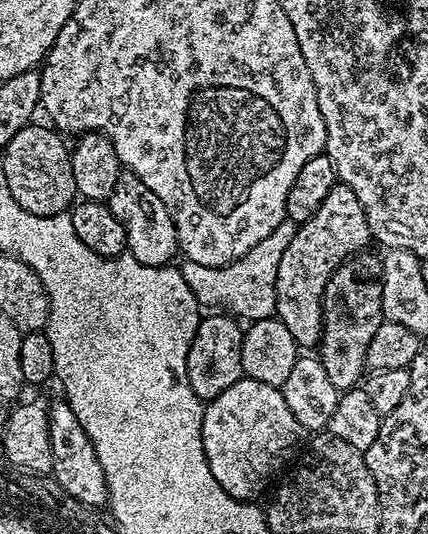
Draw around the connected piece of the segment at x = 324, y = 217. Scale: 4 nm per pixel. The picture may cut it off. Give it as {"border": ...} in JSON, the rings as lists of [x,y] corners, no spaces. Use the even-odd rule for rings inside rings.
{"border":[[[339,181],[331,193],[327,193],[323,205],[315,209],[308,221],[298,226],[291,245],[284,250],[279,262],[276,318],[287,327],[291,337],[295,337],[298,348],[313,349],[320,344],[323,293],[327,281],[340,263],[364,252],[368,243],[371,243],[371,236],[363,205],[359,205],[359,197],[351,193],[349,186]]]}

